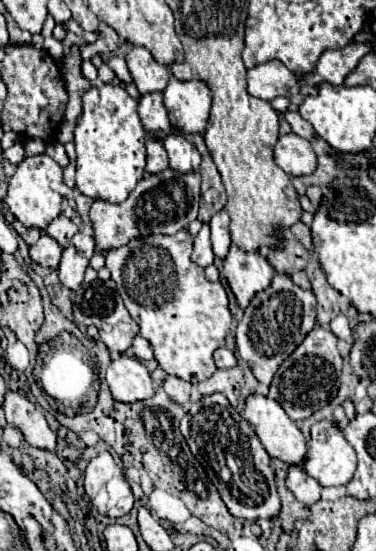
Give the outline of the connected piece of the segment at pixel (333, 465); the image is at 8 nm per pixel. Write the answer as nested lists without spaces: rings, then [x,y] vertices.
[[[319,421],[311,427],[305,469],[323,487],[345,485],[357,467],[355,449],[345,441],[341,429],[333,421]]]

